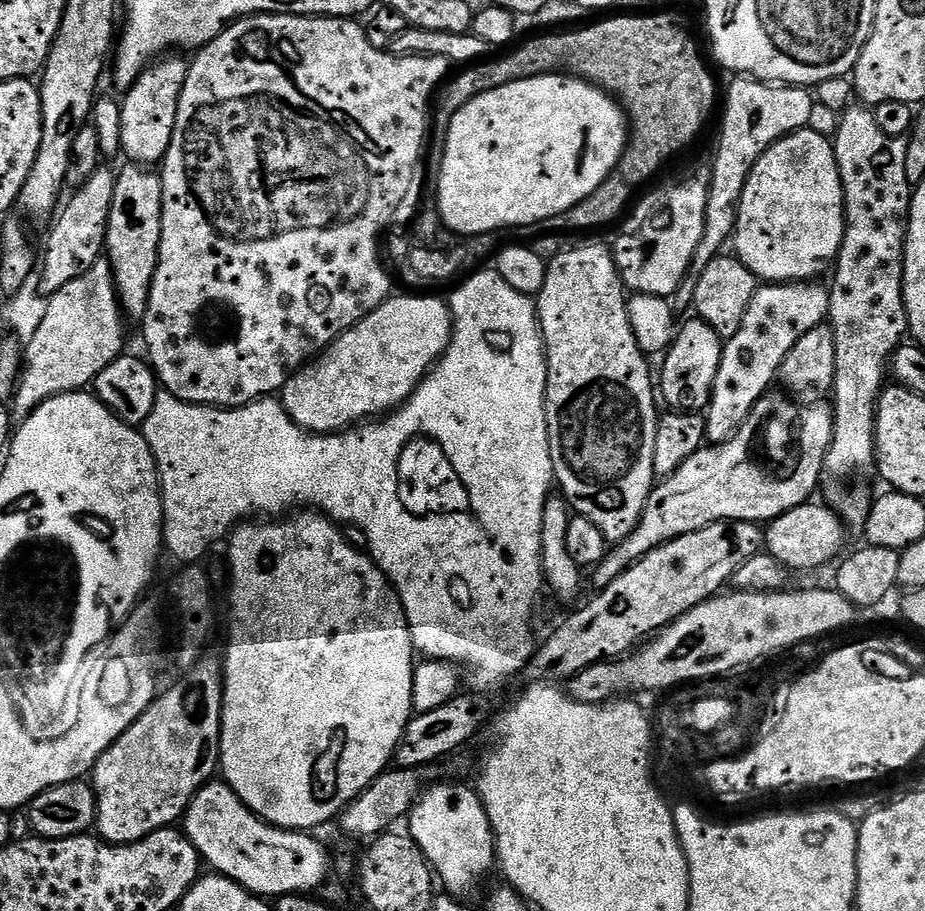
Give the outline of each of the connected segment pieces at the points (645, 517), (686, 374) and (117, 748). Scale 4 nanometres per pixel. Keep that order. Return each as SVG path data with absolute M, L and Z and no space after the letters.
M772 390L764 394L747 415L746 422L727 442L701 447L682 462L678 470L653 487L646 506L642 510L642 518L638 526L634 526L632 533L621 544L615 545L602 563L596 565L594 575L596 575L597 589L610 586L614 578L621 576L631 564L637 564L646 554L650 554L650 550L674 538L682 538L682 534L702 530L706 526L723 520L771 522L777 520L782 514L809 503L808 492L814 491L815 488L817 491L825 454L832 441L832 409L824 403L810 404L798 410L794 408L795 401L791 397L776 391Z
M691 318L679 325L676 337L668 351L663 353L664 365L658 368L658 392L669 404L669 409L677 413L699 413L707 409L708 401L712 399L714 378L718 378L718 366L722 362L724 340L713 328L699 318Z
M204 654L173 688L159 693L152 705L96 759L90 783L96 790L95 831L107 844L133 844L159 828L173 827L196 793L217 775L220 723L224 709L224 665L221 657Z

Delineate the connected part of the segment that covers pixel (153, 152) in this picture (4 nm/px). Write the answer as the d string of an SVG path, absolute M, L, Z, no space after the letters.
M161 59L144 69L144 73L123 93L122 152L133 164L156 166L170 150L174 126L178 118L178 98L186 82L188 64L180 60Z

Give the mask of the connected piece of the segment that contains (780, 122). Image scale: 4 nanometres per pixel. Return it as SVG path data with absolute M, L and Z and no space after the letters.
M736 78L728 88L728 101L724 104L724 121L720 124L720 145L716 148L716 161L712 164L712 184L707 185L708 205L706 206L706 222L702 242L698 242L698 250L692 259L692 272L699 274L706 270L706 266L718 254L718 246L727 236L736 231L736 216L740 212L742 190L750 178L750 170L758 162L758 158L774 142L778 142L791 132L798 132L808 127L810 110L814 103L814 96L804 86L773 86L763 80L751 78Z

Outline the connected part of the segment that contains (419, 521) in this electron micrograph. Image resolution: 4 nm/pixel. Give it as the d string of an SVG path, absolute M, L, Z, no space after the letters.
M477 270L467 277L468 280L450 299L450 307L452 310L452 341L448 344L448 349L444 351L440 358L439 364L424 377L422 383L414 390L414 394L405 404L401 404L391 414L385 415L383 418L377 419L375 422L364 422L359 426L353 426L345 431L335 434L317 434L315 432L305 432L295 422L288 417L288 411L284 408L283 403L276 398L265 398L263 400L254 400L251 404L244 404L240 408L214 408L211 406L197 406L195 404L187 404L186 401L180 400L174 394L160 390L157 391L156 401L154 402L154 410L150 410L150 414L144 419L142 431L146 442L150 446L150 450L156 459L156 472L160 476L160 496L164 500L164 543L163 547L179 563L184 566L192 566L204 556L204 551L211 549L214 544L223 541L241 522L247 521L249 518L280 518L285 514L291 513L293 510L315 510L328 517L329 520L337 525L353 524L358 531L364 535L366 551L371 556L373 562L384 571L388 581L392 583L396 593L400 595L400 601L404 607L404 613L408 619L408 629L412 635L412 647L421 657L429 660L446 660L449 664L463 666L469 668L472 672L480 672L476 676L476 680L480 684L500 684L504 680L504 676L512 676L515 672L525 671L526 665L536 655L538 647L538 639L532 633L532 615L536 612L536 599L540 596L540 588L542 589L542 581L544 579L544 571L540 569L540 555L542 554L542 510L548 497L554 488L554 477L552 475L552 459L550 458L550 442L548 441L548 427L546 426L546 410L544 409L544 395L546 394L546 382L548 381L548 358L544 350L544 337L540 334L540 322L536 314L536 302L533 297L524 296L518 290L514 290L514 286L510 286L510 282L506 282L494 270Z

